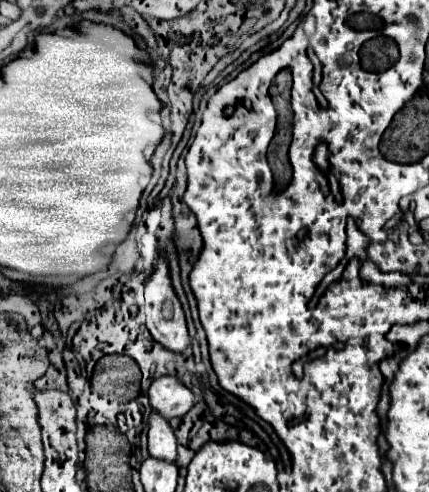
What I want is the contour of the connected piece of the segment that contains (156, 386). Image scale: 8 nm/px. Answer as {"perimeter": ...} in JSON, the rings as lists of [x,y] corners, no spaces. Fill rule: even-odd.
{"perimeter":[[[163,375],[155,379],[149,387],[149,403],[165,419],[173,419],[185,415],[197,403],[197,397],[177,377]]]}

